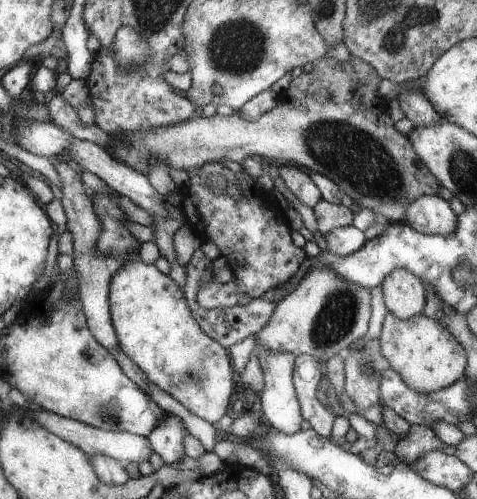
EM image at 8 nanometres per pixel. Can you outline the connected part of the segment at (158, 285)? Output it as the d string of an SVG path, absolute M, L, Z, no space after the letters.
M140 259L123 264L109 283L111 319L119 347L151 383L185 405L195 417L217 423L227 413L233 393L231 361L224 346L201 329L179 286L155 264Z

